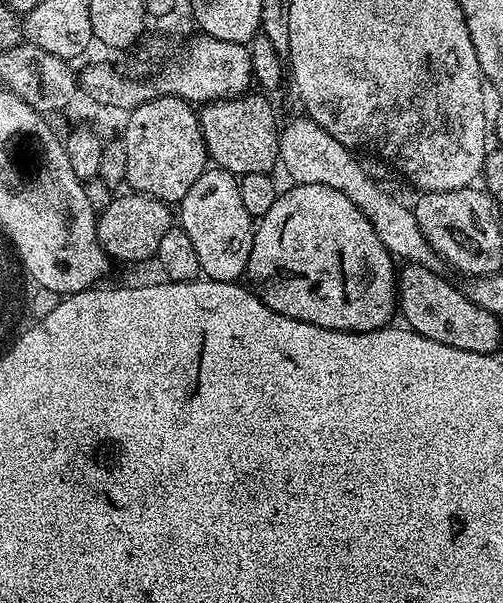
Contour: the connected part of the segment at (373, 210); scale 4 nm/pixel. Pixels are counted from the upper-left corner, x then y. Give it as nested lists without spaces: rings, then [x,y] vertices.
[[[301,117],[288,124],[285,129],[283,126],[280,134],[280,163],[282,167],[284,165],[295,184],[328,186],[342,191],[366,215],[378,239],[393,258],[402,258],[403,262],[420,264],[436,272],[443,268],[442,258],[421,233],[413,210],[380,188],[347,146],[338,143],[333,136],[307,117]]]

